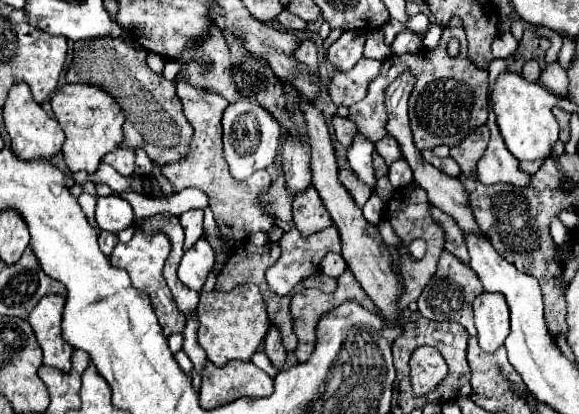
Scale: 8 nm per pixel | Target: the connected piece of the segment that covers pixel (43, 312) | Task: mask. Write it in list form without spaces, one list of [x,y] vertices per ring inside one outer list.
[[[46,295],[30,313],[28,323],[34,329],[34,335],[44,351],[44,365],[56,367],[60,371],[70,369],[70,355],[74,347],[62,337],[62,313],[65,298],[59,295]]]

